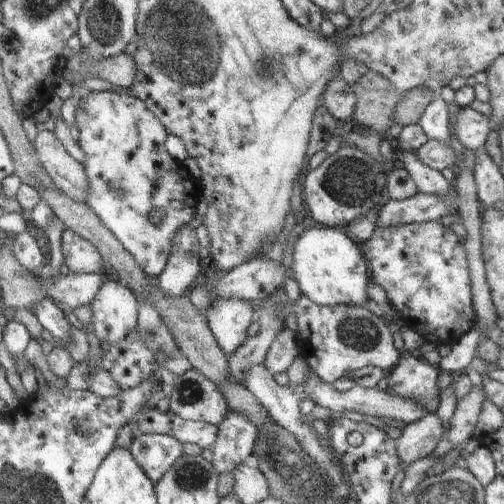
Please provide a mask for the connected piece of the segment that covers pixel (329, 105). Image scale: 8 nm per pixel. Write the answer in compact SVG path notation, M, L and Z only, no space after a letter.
M338 76L327 86L322 105L336 120L347 121L353 118L357 98L351 86Z

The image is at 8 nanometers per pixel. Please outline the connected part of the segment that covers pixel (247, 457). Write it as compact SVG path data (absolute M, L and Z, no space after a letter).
M228 409L217 427L218 438L211 448L214 453L211 463L219 474L231 472L242 462L252 461L252 448L258 434L255 424L244 413Z

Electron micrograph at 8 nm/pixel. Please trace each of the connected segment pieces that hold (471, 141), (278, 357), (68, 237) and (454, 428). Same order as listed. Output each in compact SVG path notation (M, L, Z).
M461 108L455 132L464 147L477 152L483 149L491 128L489 117L470 108Z
M284 328L276 335L268 349L264 366L272 376L290 368L294 359L299 355L296 344L296 333Z
M66 228L63 230L61 241L64 263L70 272L74 274L103 272L103 258L91 242Z
M472 387L468 394L457 400L457 406L451 419L450 432L448 433L452 449L457 444L462 444L470 434L473 434L474 426L476 426L478 416L480 416L480 406L485 399L484 391Z

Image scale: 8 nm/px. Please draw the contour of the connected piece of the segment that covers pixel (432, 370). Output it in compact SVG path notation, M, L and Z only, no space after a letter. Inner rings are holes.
M406 353L387 372L386 391L392 391L404 398L416 399L428 412L434 412L438 408L438 396L441 394L438 372L437 366L431 365L422 357L416 358Z

